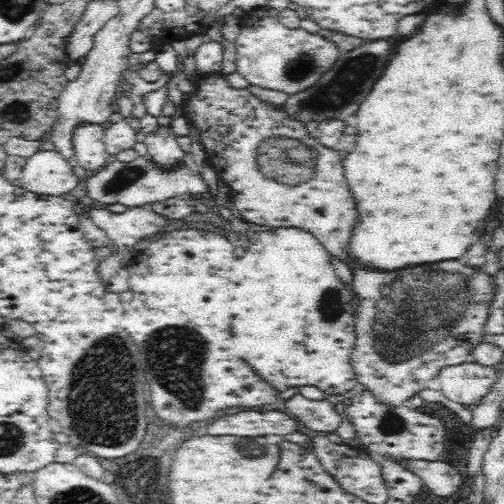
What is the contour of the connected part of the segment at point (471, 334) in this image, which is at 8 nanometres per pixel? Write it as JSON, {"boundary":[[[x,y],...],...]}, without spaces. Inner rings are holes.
{"boundary":[[[456,260],[396,270],[394,274],[376,274],[369,270],[354,270],[354,274],[354,290],[358,292],[360,304],[354,314],[356,338],[350,350],[350,369],[356,377],[356,384],[362,384],[376,403],[395,407],[407,404],[410,397],[426,388],[426,382],[436,378],[441,367],[462,363],[468,358],[469,350],[482,333],[486,308],[493,292],[488,275]]]}

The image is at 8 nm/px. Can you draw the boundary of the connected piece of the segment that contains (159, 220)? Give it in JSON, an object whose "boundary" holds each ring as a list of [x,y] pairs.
{"boundary":[[[92,205],[80,214],[104,231],[120,251],[124,248],[131,250],[143,237],[150,237],[168,228],[167,218],[142,205],[128,207],[124,212],[110,212]]]}

